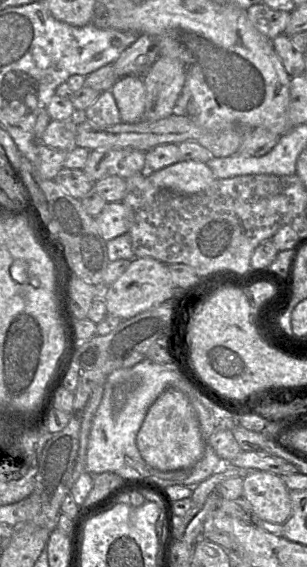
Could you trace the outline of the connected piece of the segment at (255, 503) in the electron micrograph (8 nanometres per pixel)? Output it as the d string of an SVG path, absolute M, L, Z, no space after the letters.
M256 471L246 476L243 497L262 520L284 524L291 516L290 491L276 474Z

